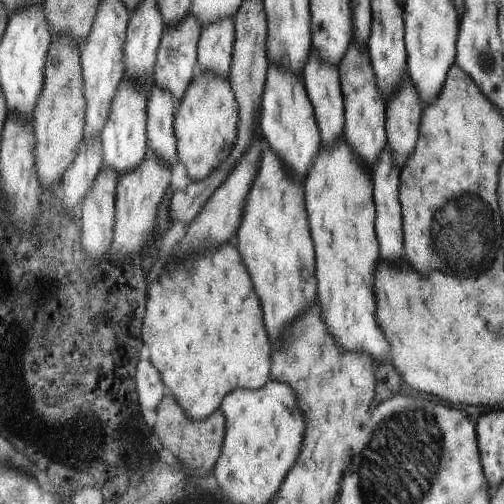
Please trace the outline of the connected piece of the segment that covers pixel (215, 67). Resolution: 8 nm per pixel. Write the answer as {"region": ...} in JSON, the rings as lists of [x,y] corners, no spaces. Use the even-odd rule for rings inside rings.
{"region":[[[234,17],[216,20],[204,26],[198,44],[198,69],[197,74],[210,72],[220,78],[229,76],[232,54],[235,48],[235,23]]]}

